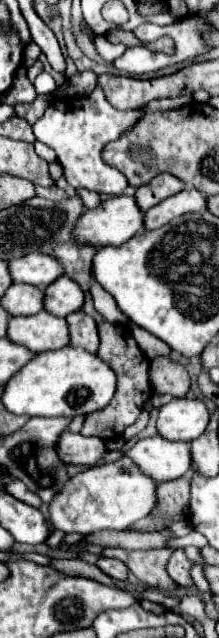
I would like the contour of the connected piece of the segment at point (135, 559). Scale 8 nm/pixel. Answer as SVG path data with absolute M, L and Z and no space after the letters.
M104 548L102 556L120 558L130 572L150 588L160 590L176 590L176 582L170 580L166 572L168 558L172 556L172 548L152 548L152 550L120 550L120 548Z

